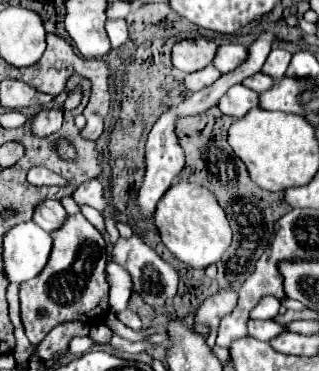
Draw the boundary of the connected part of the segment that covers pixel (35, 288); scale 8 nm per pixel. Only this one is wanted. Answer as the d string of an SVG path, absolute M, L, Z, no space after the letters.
M78 212L70 214L50 236L52 252L48 264L34 280L20 284L20 316L32 344L38 344L56 324L74 320L96 324L108 310L108 284L104 280L108 252L102 234Z

